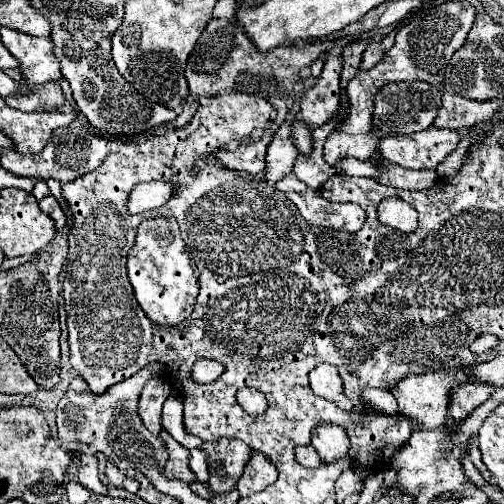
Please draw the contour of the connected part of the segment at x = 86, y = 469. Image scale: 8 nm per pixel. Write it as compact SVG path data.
M81 453L81 463L79 463L79 473L77 473L79 483L99 495L107 495L107 485L101 483L99 473L97 473L97 457L93 453Z

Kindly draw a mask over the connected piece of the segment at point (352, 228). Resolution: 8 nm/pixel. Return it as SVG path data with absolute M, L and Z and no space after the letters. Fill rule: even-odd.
M317 191L287 193L287 197L297 205L303 219L315 227L327 227L335 231L357 233L365 223L365 211L355 203L333 203L317 195Z

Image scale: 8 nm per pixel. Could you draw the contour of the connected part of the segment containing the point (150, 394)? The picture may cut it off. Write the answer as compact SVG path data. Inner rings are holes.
M151 379L151 381L147 381L147 385L141 391L139 415L145 423L145 427L153 435L159 435L159 431L161 431L161 407L163 407L165 399L169 397L169 393L171 393L171 387L165 379Z

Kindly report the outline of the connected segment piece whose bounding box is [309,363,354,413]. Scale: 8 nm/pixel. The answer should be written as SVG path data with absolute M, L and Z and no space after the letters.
M321 363L319 367L315 367L309 373L309 383L311 383L311 389L315 395L337 403L337 407L347 411L347 413L353 411L352 402L343 393L343 379L339 377L335 365Z

